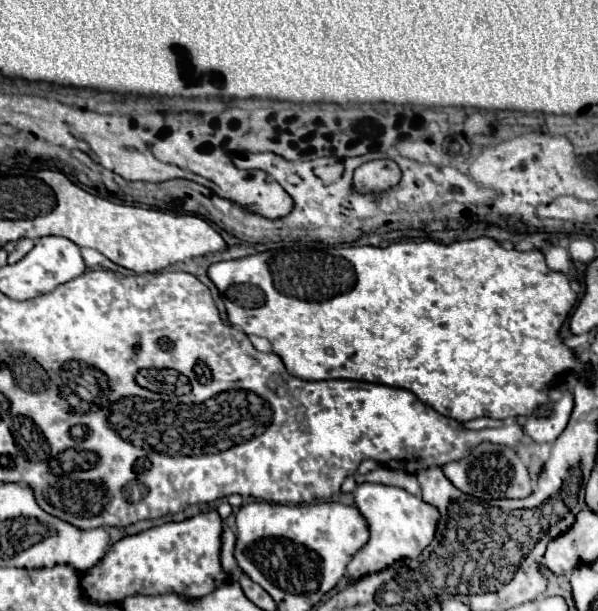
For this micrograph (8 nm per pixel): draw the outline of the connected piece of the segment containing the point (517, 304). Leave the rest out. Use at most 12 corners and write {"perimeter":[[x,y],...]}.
{"perimeter":[[491,237],[207,267],[303,381],[533,415],[577,301]]}

